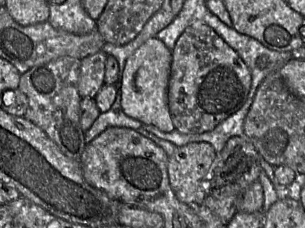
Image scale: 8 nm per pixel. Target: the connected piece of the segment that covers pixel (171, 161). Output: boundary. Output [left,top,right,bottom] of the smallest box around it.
[167,142,217,206]

